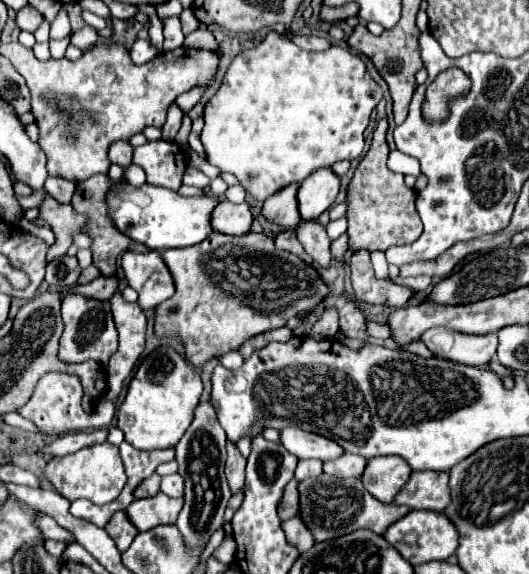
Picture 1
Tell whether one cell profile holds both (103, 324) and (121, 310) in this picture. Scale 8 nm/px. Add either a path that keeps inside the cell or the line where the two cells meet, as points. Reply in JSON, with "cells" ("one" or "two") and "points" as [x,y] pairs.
{"cells":"two","points":[[105,367],[108,365],[110,358],[116,353],[116,350],[118,349],[118,335],[114,324],[114,319],[111,313],[111,306],[109,301]]}

